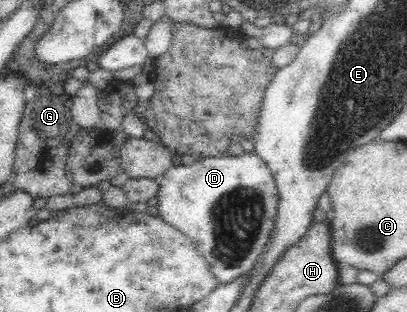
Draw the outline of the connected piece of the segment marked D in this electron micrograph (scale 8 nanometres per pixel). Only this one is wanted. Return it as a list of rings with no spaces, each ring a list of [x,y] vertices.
[[[254,152],[241,157],[218,156],[197,159],[192,165],[172,165],[157,179],[157,211],[165,223],[187,236],[210,265],[213,275],[223,283],[250,273],[264,252],[276,226],[279,192],[272,171]]]

